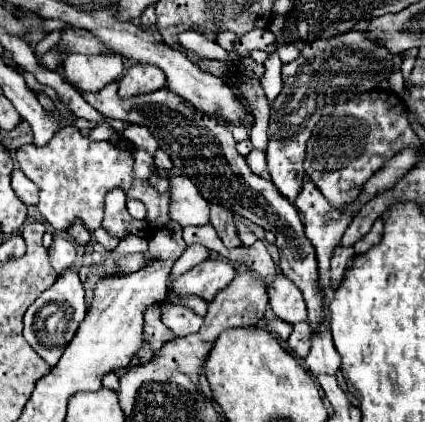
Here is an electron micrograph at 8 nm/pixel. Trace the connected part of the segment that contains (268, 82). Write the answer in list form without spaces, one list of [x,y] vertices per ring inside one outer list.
[[[271,53],[269,59],[263,65],[265,65],[265,73],[263,73],[263,77],[259,81],[263,85],[263,91],[265,91],[267,101],[271,105],[275,101],[275,97],[279,95],[281,87],[283,87],[283,83],[281,83],[281,67],[283,67],[283,63],[277,57],[277,53]]]

